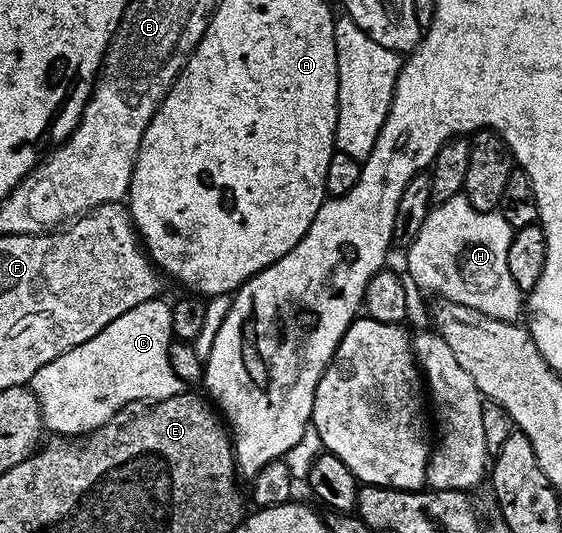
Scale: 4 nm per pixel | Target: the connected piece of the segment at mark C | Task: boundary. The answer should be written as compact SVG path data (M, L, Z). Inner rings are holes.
M159 298L132 306L128 314L120 314L116 322L108 322L96 338L88 338L88 342L72 346L72 350L60 354L60 358L52 358L52 362L36 370L28 387L38 400L47 433L54 432L50 434L58 438L76 438L108 422L128 402L163 400L183 391L182 380L176 378L176 374L172 374L172 366L168 366L168 350L174 340L174 331L170 304L164 300Z

